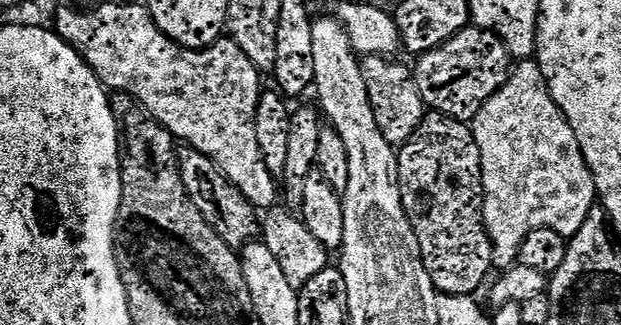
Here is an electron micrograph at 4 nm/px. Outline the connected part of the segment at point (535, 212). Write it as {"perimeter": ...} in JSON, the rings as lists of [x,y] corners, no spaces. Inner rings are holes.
{"perimeter":[[[525,60],[519,61],[511,69],[509,78],[499,90],[491,96],[489,100],[478,110],[472,121],[474,133],[474,144],[479,150],[479,160],[477,165],[480,167],[480,205],[482,211],[482,221],[485,222],[485,231],[490,238],[493,246],[493,265],[500,268],[499,271],[505,272],[515,265],[519,257],[519,250],[522,242],[531,232],[542,227],[550,227],[558,231],[563,238],[569,240],[571,236],[591,221],[590,209],[596,206],[596,191],[594,189],[594,177],[592,172],[586,167],[586,161],[582,155],[580,144],[572,132],[572,128],[567,124],[566,118],[562,115],[562,109],[552,100],[550,89],[546,86],[546,81],[542,75],[542,69],[539,68],[537,61]]]}

